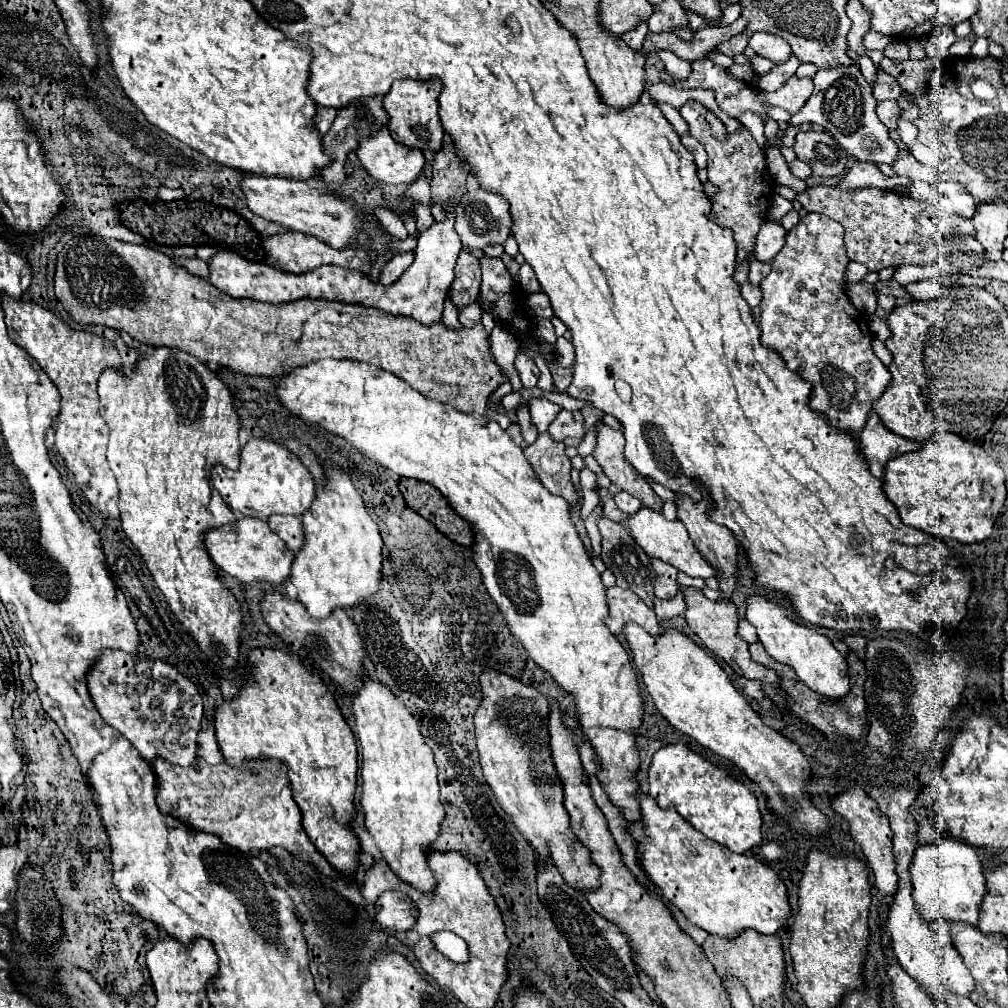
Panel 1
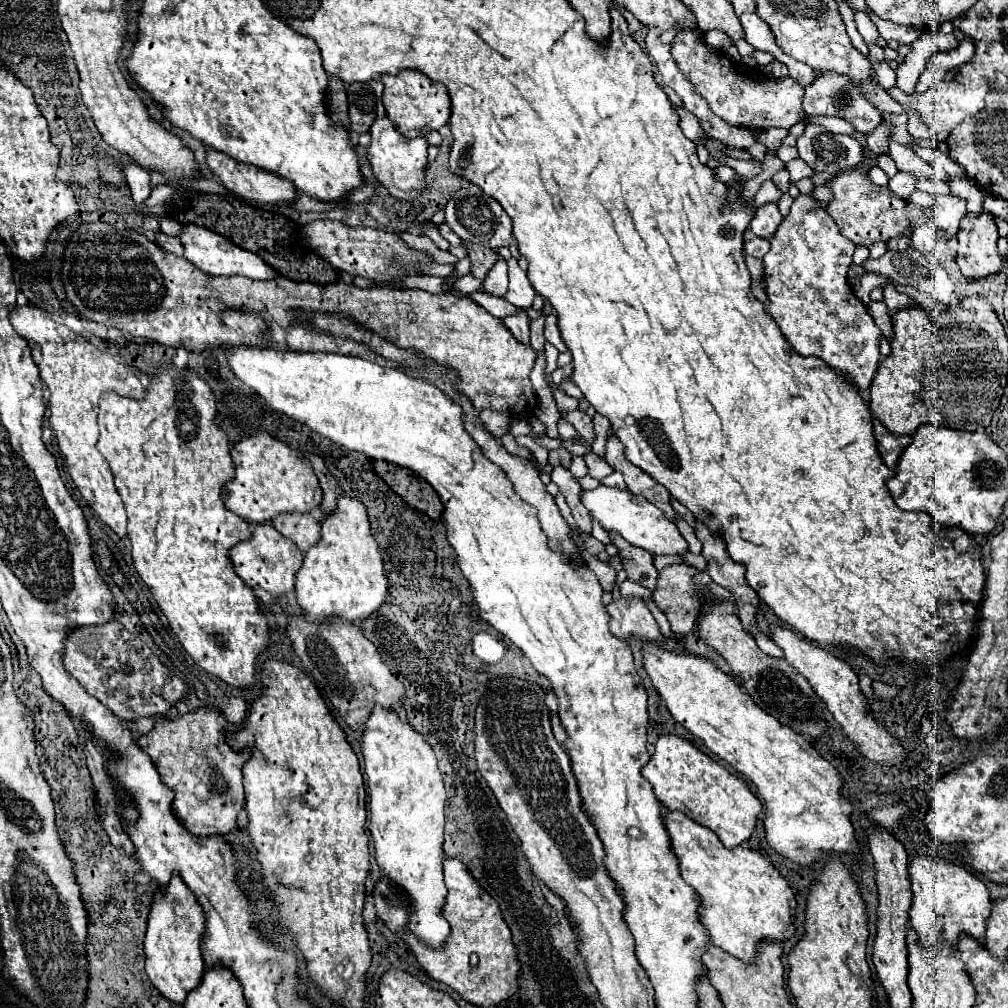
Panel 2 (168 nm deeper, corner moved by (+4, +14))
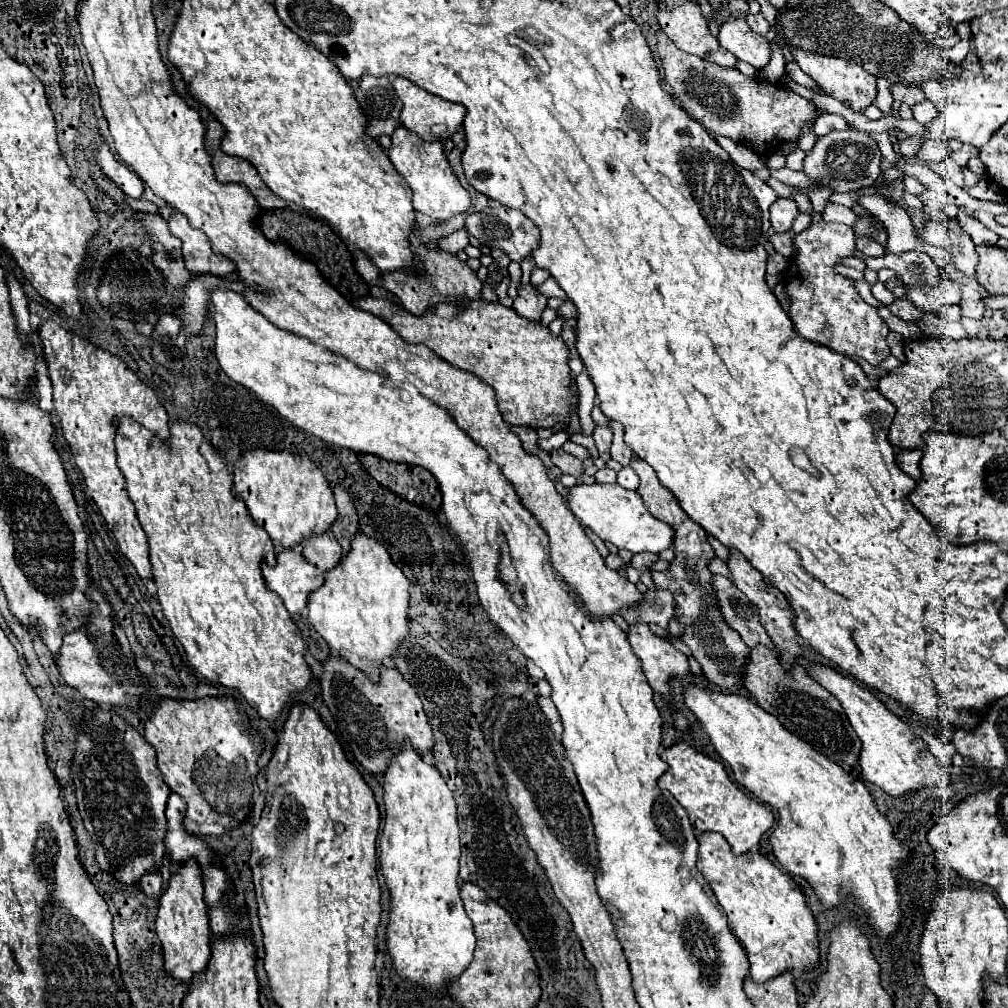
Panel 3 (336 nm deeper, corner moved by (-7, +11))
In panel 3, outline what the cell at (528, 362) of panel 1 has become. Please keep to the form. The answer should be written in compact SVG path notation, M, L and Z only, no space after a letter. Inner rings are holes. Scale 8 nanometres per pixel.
M533 283L527 285L519 285L519 295L513 301L513 309L525 317L525 319L533 319L539 321L543 309L547 307L547 297L543 293L537 291L537 287Z

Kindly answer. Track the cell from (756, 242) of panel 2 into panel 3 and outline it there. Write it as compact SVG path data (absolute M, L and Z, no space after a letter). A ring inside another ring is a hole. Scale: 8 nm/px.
M773 233L771 237L771 245L777 253L785 255L785 257L793 257L795 255L795 247L793 247L793 237L789 233Z

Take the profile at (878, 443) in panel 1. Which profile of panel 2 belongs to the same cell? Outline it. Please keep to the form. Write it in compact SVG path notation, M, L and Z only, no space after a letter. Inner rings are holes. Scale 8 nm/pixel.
M876 418L872 422L874 422L874 436L878 440L878 452L880 452L882 460L884 460L884 464L894 470L900 452L912 442L912 436L900 436L898 438L884 424L880 424Z

